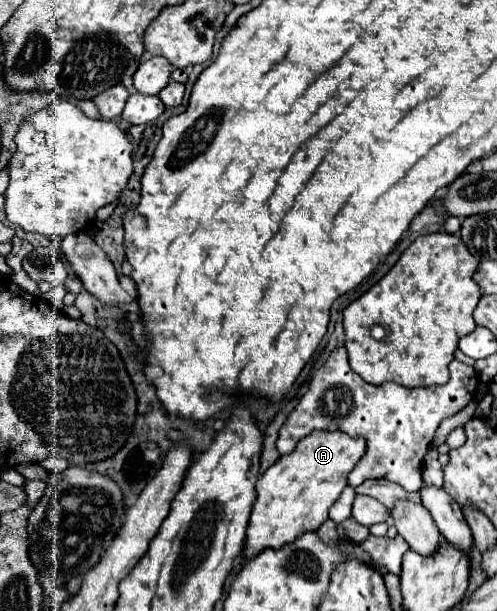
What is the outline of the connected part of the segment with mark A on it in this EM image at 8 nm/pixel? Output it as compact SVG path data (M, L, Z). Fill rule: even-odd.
M311 433L299 441L299 447L279 457L257 481L257 499L247 527L247 539L241 555L253 559L263 549L279 549L291 545L307 531L317 531L327 521L329 507L339 499L347 485L347 473L363 457L365 445L359 439L335 433Z

